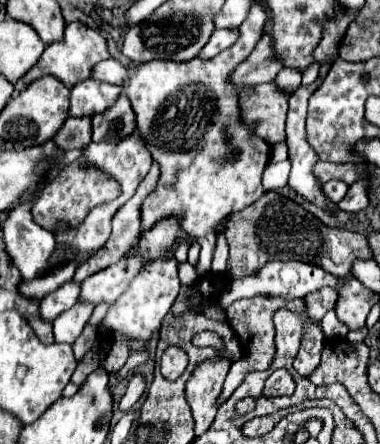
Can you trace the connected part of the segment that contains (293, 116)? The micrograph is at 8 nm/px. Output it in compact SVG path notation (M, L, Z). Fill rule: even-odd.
M317 79L315 83L311 83L311 85L307 85L307 87L301 85L301 87L297 87L295 93L291 95L291 103L289 103L289 111L287 111L287 146L289 159L291 159L292 174L289 176L288 185L292 189L295 189L297 193L301 193L303 197L307 197L309 201L313 201L315 205L319 205L319 207L333 207L333 203L323 195L323 191L321 191L321 187L319 187L319 181L315 179L315 175L313 175L313 171L311 171L313 165L315 165L319 159L317 159L315 151L311 149L311 145L309 145L306 140L305 124L309 97L311 97L311 93L313 93L321 83L323 83L323 79Z

